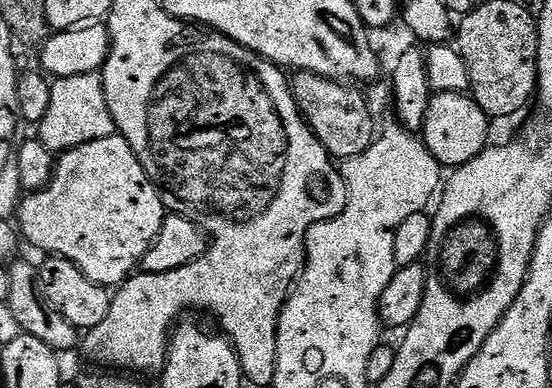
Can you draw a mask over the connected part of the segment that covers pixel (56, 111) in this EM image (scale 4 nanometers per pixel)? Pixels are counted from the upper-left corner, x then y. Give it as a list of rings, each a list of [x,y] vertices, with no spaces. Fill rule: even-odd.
[[[98,72],[55,79],[50,89],[52,103],[48,105],[48,114],[36,125],[37,139],[42,140],[50,152],[61,154],[69,148],[115,135],[114,119],[108,110],[104,82]]]

